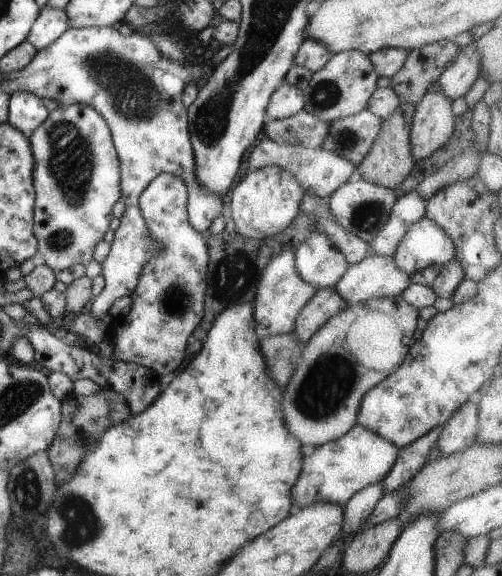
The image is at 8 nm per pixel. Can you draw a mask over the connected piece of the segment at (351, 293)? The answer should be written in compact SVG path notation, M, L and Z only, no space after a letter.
M369 254L335 283L335 291L347 306L377 297L397 297L411 283L411 275L397 269L393 257Z

